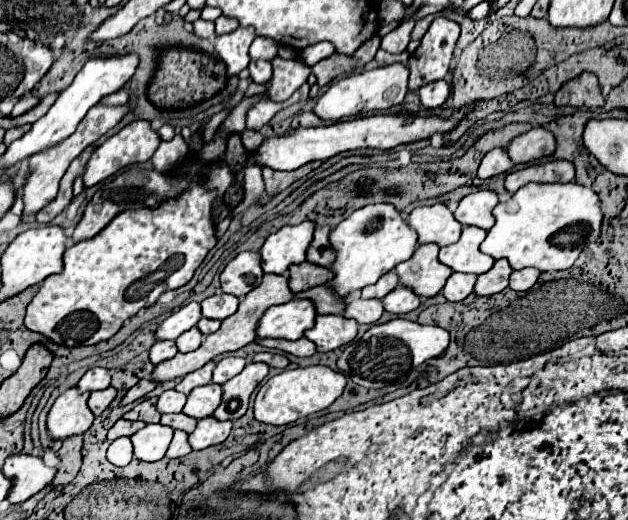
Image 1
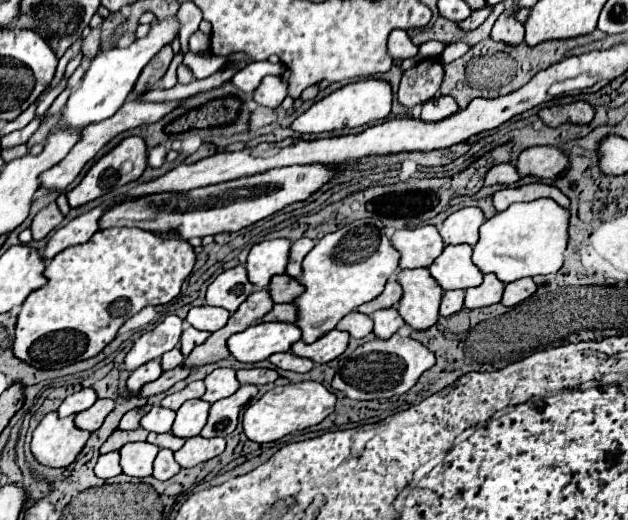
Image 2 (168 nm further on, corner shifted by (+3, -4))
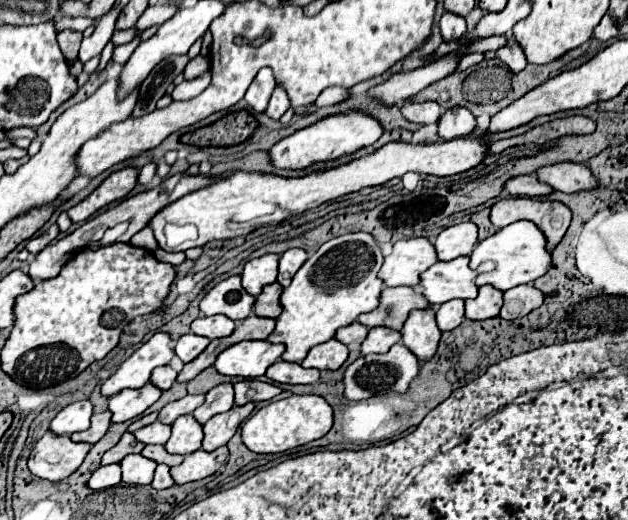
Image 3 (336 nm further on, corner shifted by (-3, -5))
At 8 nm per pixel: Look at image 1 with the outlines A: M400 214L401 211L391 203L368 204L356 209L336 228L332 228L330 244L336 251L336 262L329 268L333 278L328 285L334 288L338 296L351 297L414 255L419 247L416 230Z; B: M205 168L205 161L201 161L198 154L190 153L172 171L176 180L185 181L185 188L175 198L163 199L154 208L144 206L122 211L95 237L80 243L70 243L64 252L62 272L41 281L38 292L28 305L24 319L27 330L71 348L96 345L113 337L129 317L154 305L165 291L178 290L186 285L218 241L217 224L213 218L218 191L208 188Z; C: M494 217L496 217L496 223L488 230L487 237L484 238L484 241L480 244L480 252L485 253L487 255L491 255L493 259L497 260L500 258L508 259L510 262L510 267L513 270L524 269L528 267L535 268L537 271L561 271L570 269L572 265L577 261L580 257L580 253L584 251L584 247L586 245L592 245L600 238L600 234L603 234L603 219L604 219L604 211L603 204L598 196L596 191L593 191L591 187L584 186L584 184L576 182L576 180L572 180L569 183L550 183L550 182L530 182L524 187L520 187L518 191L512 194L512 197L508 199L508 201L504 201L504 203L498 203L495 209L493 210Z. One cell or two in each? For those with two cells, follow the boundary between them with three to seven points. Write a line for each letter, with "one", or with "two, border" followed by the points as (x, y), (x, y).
A: one
B: one
C: one

